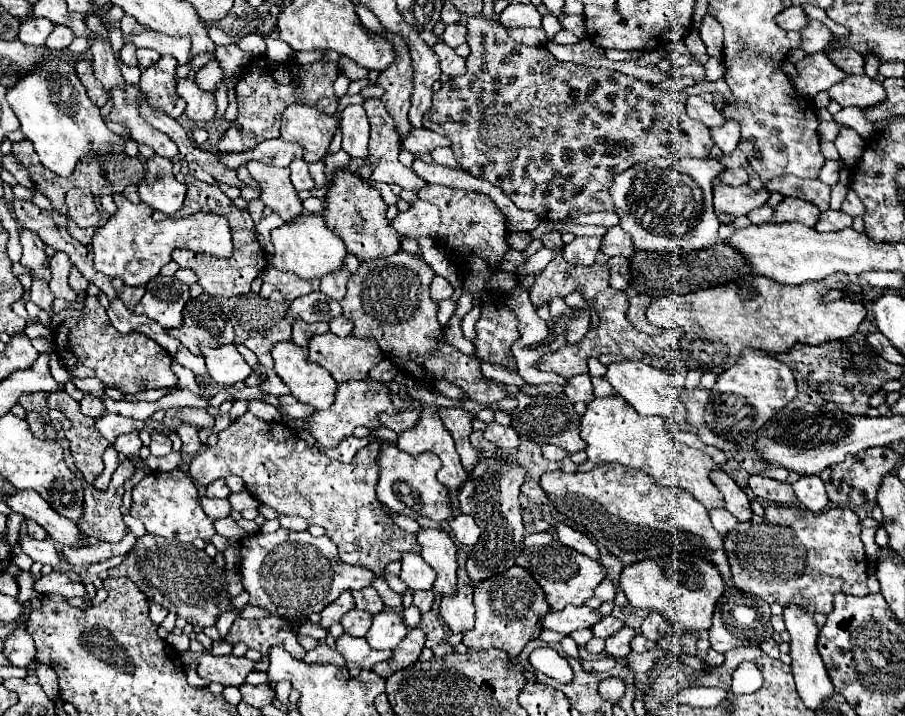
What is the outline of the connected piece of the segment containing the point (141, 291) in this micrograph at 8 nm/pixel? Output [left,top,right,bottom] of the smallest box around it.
[113,279,145,311]

